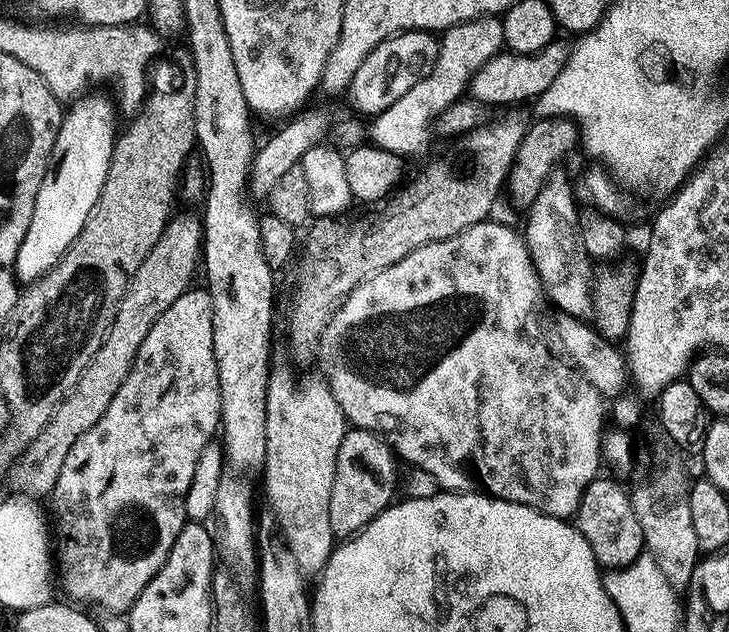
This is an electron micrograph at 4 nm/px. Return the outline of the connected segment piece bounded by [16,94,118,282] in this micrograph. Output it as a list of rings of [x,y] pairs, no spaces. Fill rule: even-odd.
[[[85,94],[71,105],[72,108],[63,113],[58,138],[52,147],[52,158],[48,173],[44,176],[42,186],[38,190],[38,198],[34,202],[34,218],[30,218],[30,230],[26,230],[26,238],[18,250],[16,259],[16,279],[20,282],[39,280],[64,257],[65,252],[78,238],[82,226],[90,218],[94,206],[98,202],[104,183],[108,178],[108,171],[112,162],[112,154],[116,150],[118,127],[116,128],[116,112],[118,108],[104,96]]]

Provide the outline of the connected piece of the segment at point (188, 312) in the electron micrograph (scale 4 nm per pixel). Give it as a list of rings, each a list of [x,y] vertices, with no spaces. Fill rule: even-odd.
[[[193,286],[187,292],[183,292],[174,303],[169,306],[150,326],[150,334],[146,334],[146,342],[142,342],[142,350],[138,350],[138,358],[134,358],[134,366],[130,374],[126,374],[126,382],[114,394],[114,402],[106,406],[106,414],[86,430],[78,442],[74,442],[74,447],[70,454],[66,454],[66,463],[62,465],[62,470],[58,474],[58,482],[54,486],[50,503],[56,507],[56,520],[54,524],[54,536],[60,539],[60,558],[58,554],[58,576],[64,579],[64,588],[73,596],[71,599],[76,602],[85,600],[88,604],[97,604],[100,608],[105,608],[108,614],[127,614],[131,611],[136,600],[147,589],[148,583],[162,570],[164,563],[168,561],[170,550],[178,538],[180,531],[188,520],[184,500],[187,498],[190,484],[194,482],[194,472],[198,467],[198,458],[202,458],[202,450],[213,443],[218,429],[221,427],[220,421],[220,392],[219,392],[219,372],[214,358],[214,318],[212,317],[212,296],[203,287]]]

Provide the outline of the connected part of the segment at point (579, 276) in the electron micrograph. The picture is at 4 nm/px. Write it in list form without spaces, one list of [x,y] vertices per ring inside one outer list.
[[[564,170],[550,174],[544,184],[542,205],[544,204],[544,264],[542,260],[542,279],[544,294],[560,307],[559,311],[566,316],[584,318],[592,310],[592,278],[594,264],[588,255],[586,246],[582,246],[580,233],[581,209],[576,208],[574,186],[568,182]]]

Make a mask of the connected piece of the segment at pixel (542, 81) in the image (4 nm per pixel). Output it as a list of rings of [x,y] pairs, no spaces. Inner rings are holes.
[[[557,38],[550,41],[541,52],[535,52],[527,56],[507,50],[498,53],[482,70],[478,70],[470,85],[471,99],[478,103],[495,106],[495,104],[512,104],[508,106],[520,106],[527,100],[543,97],[544,91],[562,74],[562,66],[568,61],[569,45]]]

